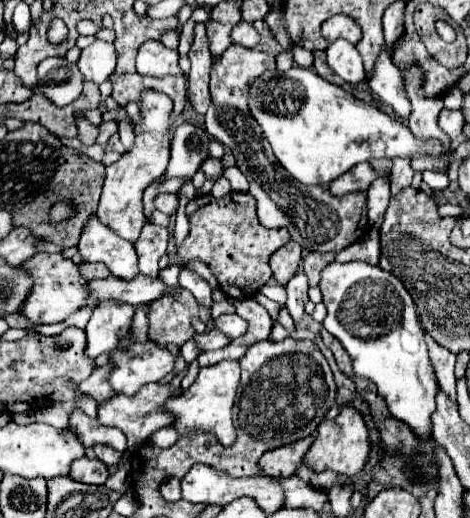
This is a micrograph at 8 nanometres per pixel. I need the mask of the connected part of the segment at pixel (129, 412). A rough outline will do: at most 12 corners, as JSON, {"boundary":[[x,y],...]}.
{"boundary":[[170,383],[144,385],[98,407],[98,421],[118,427],[134,451],[174,423],[164,403],[182,393]]}

